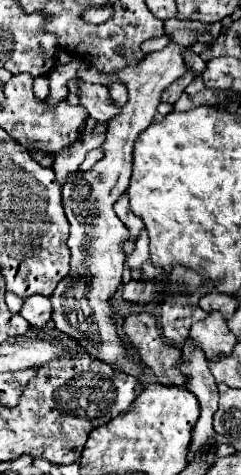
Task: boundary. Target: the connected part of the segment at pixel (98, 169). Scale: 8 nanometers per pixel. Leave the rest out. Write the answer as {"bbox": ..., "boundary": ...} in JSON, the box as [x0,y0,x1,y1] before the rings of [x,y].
{"bbox":[50,19,222,379],"boundary":[[[170,19],[164,21],[164,31],[170,37],[168,45],[162,51],[148,53],[140,63],[126,65],[118,73],[104,75],[98,73],[98,69],[88,62],[82,63],[78,69],[78,77],[86,83],[122,83],[128,89],[128,103],[122,107],[122,113],[112,119],[106,131],[106,143],[104,159],[98,161],[90,171],[78,171],[68,176],[66,185],[62,187],[62,201],[64,211],[70,221],[70,237],[68,247],[72,251],[70,259],[70,271],[68,275],[58,283],[56,291],[52,293],[50,301],[54,307],[52,319],[56,323],[56,329],[60,333],[76,339],[82,349],[98,361],[104,361],[112,365],[114,371],[120,371],[124,375],[132,375],[140,379],[144,373],[142,361],[130,359],[126,355],[126,345],[120,339],[116,331],[114,311],[110,307],[110,299],[114,297],[116,289],[120,287],[120,277],[124,271],[124,259],[126,253],[122,249],[122,243],[130,239],[130,231],[126,225],[116,217],[112,205],[118,201],[118,197],[128,189],[130,173],[132,173],[132,149],[142,131],[150,127],[150,123],[156,119],[158,103],[162,91],[180,79],[188,67],[184,63],[184,51],[192,47],[194,43],[212,43],[220,35],[222,23],[204,25],[190,19]]]}

